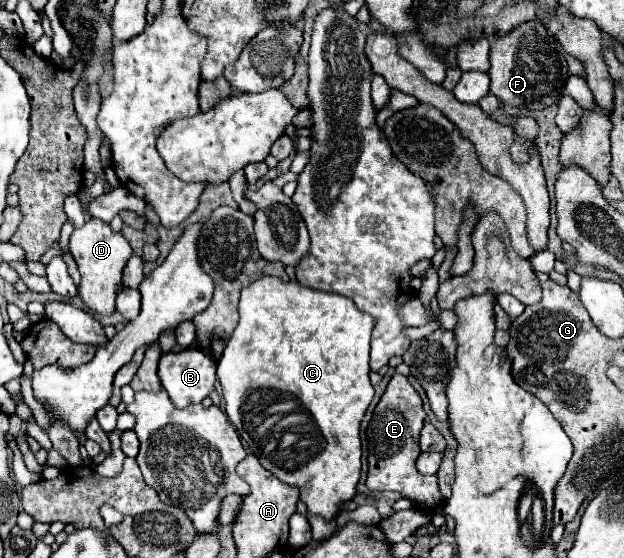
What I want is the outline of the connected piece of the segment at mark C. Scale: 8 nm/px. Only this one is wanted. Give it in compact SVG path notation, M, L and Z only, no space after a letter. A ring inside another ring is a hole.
M263 276L241 292L239 322L217 364L225 412L247 450L279 480L299 486L301 500L311 514L331 520L337 504L351 500L361 474L359 424L373 398L369 382L369 342L373 318L361 312L351 298ZM273 404L293 404L287 414L275 414Z

